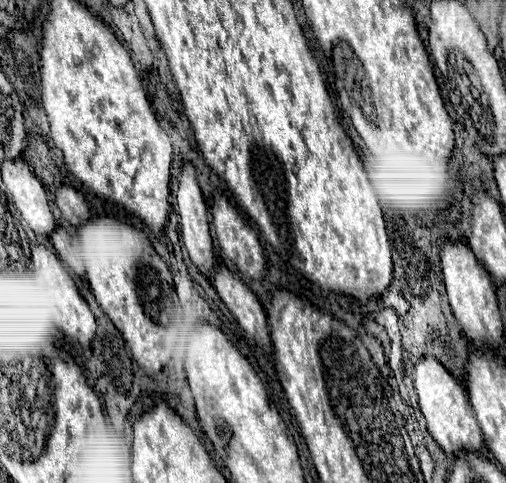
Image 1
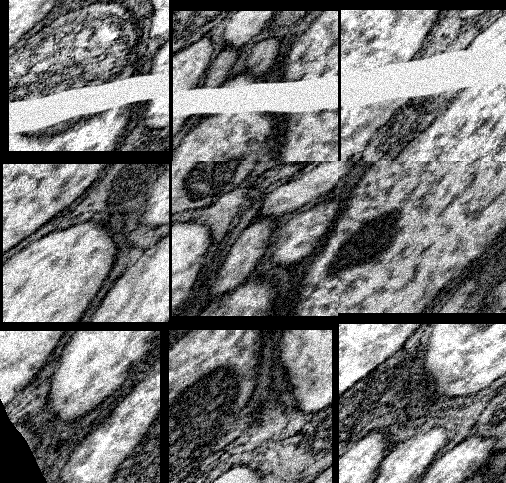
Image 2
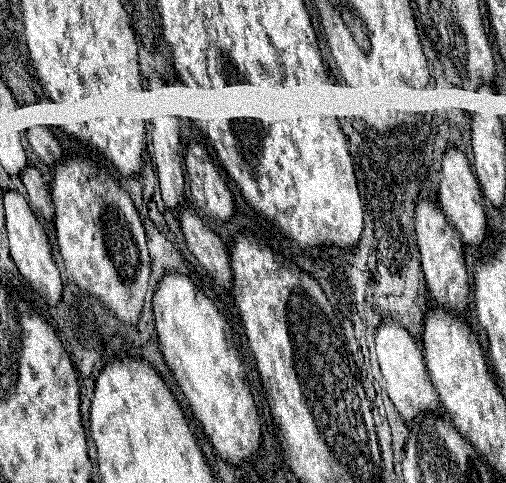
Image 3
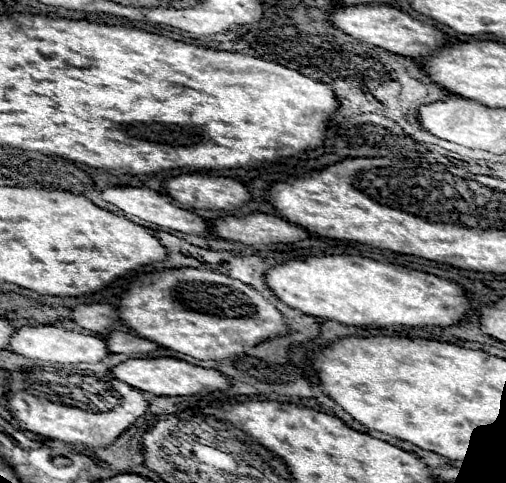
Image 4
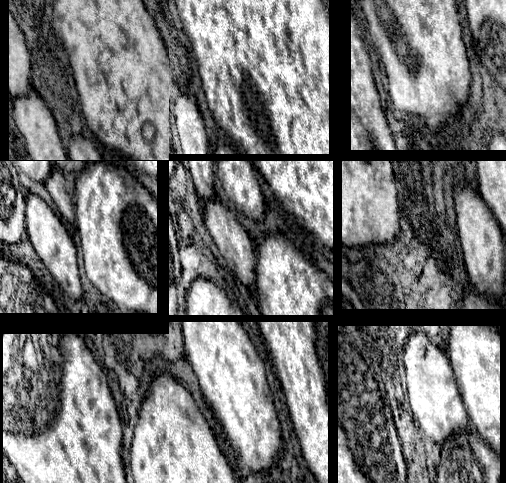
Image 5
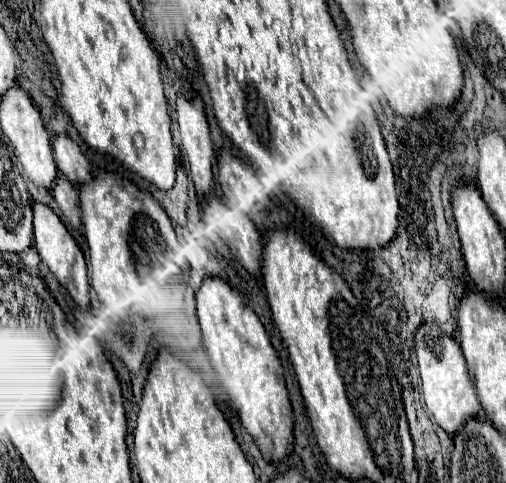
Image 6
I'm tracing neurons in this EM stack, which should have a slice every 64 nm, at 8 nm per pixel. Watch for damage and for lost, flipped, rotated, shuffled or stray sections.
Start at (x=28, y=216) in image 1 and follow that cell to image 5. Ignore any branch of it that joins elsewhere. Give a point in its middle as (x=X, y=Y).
(x=34, y=120)

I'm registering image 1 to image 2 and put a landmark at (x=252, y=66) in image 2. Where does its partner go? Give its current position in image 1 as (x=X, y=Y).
(x=76, y=216)

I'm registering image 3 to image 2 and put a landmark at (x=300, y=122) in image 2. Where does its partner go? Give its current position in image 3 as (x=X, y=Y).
(x=95, y=138)

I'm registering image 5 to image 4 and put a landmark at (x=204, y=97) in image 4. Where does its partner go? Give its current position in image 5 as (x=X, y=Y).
(x=314, y=137)

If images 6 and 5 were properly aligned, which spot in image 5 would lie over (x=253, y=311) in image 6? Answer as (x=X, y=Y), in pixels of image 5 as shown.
(x=243, y=308)

